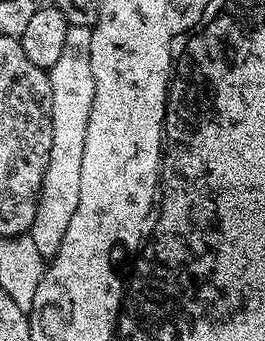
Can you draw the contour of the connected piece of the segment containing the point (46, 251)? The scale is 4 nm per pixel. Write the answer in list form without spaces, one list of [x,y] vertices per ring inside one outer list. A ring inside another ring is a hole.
[[[71,25],[58,62],[47,69],[52,91],[50,162],[46,162],[46,174],[40,187],[40,199],[36,202],[30,233],[35,248],[45,258],[58,254],[58,246],[62,246],[62,237],[70,227],[70,218],[74,218],[74,210],[78,210],[78,193],[82,183],[82,150],[86,147],[86,122],[90,122],[90,110],[94,106],[94,70],[90,66],[91,37],[91,27]]]

